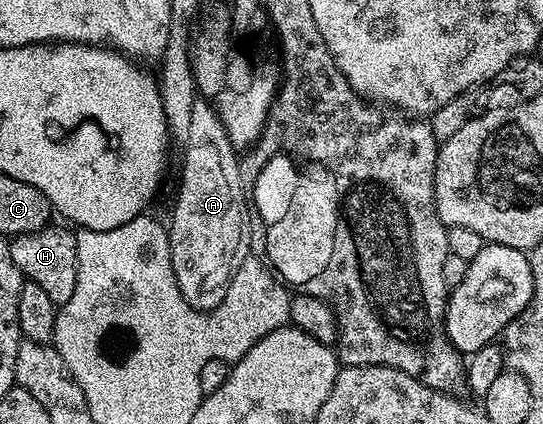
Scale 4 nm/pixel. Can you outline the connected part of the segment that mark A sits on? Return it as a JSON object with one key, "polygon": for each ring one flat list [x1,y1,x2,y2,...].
{"polygon":[[198,99,194,102,188,139,182,145,182,151,184,151,182,177,172,219,167,226,169,256,172,257,173,273,176,275,177,285,184,299,193,308,208,313,217,308,227,296,232,277,253,252,251,245,253,215,250,212,237,148,231,144,223,122,207,100]]}

